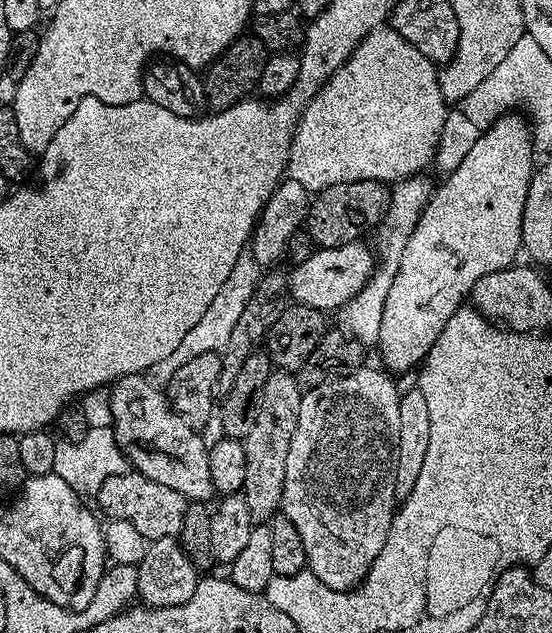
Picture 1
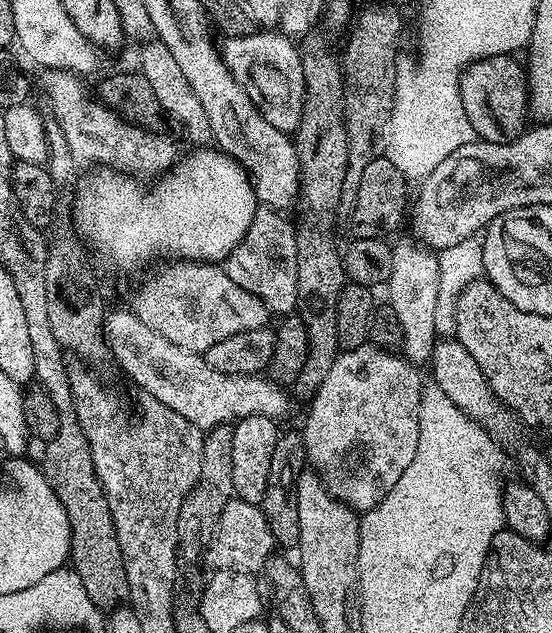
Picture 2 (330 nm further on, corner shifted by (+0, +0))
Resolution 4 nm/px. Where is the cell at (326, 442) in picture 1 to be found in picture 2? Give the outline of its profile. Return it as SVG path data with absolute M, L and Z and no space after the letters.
M369 342L341 351L330 366L330 374L311 397L312 409L304 420L304 455L331 496L349 504L357 513L369 512L378 506L402 478L406 466L418 450L420 398L422 383L415 367L403 355Z

